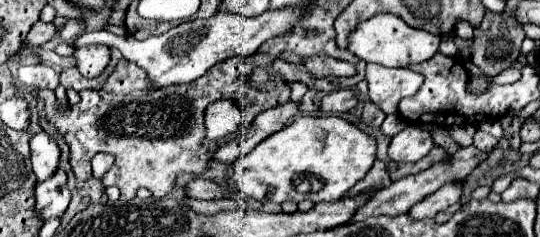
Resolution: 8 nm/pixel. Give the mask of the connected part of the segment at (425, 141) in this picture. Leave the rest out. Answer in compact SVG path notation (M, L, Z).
M408 125L404 131L392 137L388 157L396 163L416 163L422 157L426 157L432 147L434 143L428 131L420 129L418 125Z

